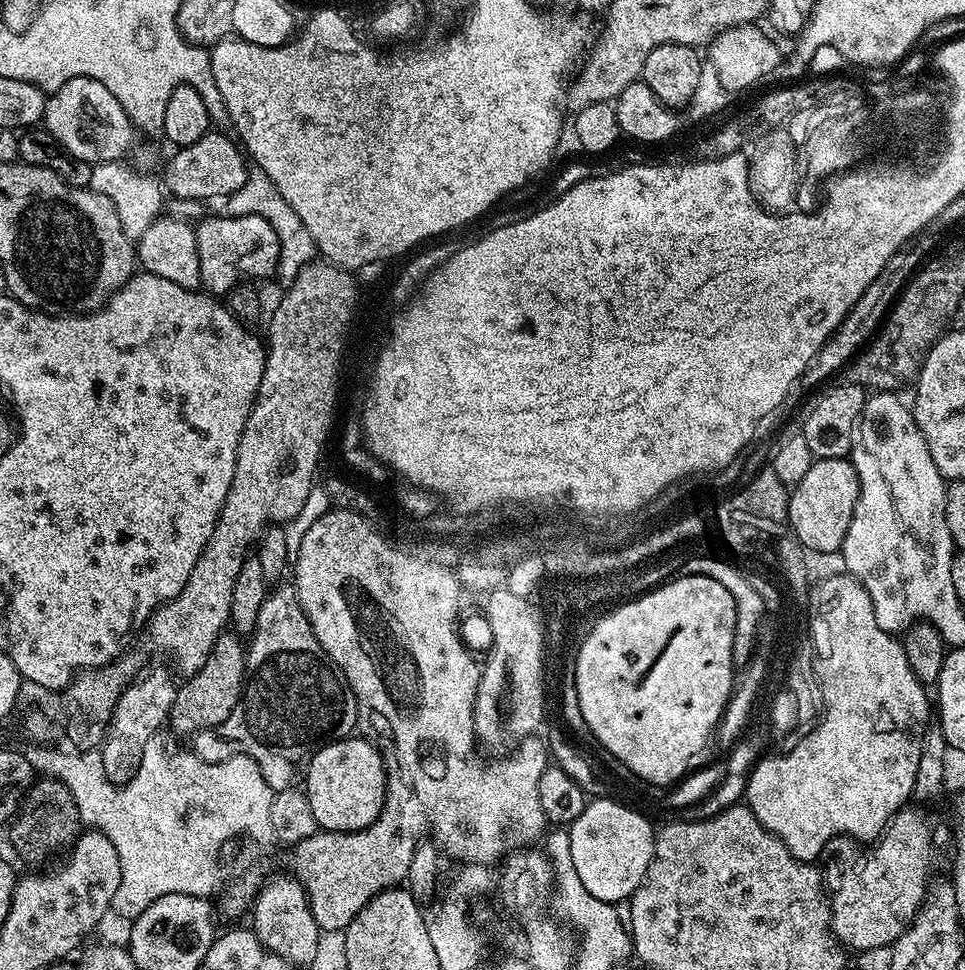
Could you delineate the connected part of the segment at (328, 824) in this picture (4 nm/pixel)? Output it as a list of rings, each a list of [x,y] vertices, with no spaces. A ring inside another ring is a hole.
[[[336,738],[324,745],[312,756],[306,769],[308,776],[308,801],[310,810],[314,810],[317,825],[325,832],[361,832],[368,828],[378,818],[388,795],[388,777],[386,760],[379,747],[371,739]]]

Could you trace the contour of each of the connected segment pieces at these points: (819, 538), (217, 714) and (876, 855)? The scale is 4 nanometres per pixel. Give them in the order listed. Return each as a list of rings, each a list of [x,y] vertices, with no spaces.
[[[813,459],[810,470],[791,489],[788,498],[788,522],[800,545],[809,553],[839,553],[844,547],[846,530],[850,530],[859,497],[860,483],[851,459]]]
[[[224,631],[215,640],[206,662],[191,673],[184,684],[177,689],[175,701],[169,712],[168,724],[178,734],[194,736],[208,728],[217,729],[230,716],[239,702],[246,683],[247,651],[245,645],[235,633]]]
[[[905,806],[892,817],[887,828],[876,837],[869,852],[864,852],[844,872],[836,893],[831,893],[832,932],[845,949],[863,950],[895,944],[924,907],[929,895],[928,875],[932,872],[932,828],[928,820],[913,806]]]

